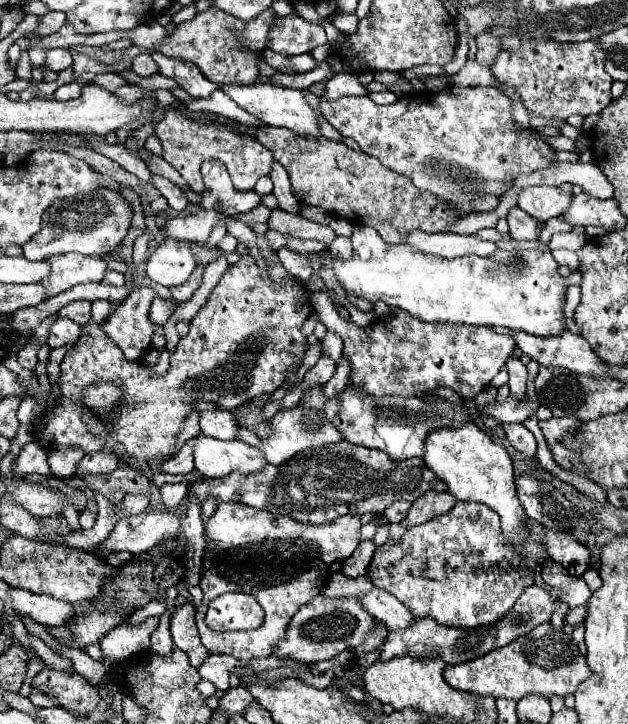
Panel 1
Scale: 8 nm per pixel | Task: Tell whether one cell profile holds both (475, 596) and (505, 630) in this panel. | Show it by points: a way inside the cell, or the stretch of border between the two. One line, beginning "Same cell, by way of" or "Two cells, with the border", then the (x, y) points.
Two cells, with the border (450, 627), (466, 629), (491, 627), (493, 624), (499, 623), (499, 620), (502, 620), (511, 611), (511, 608), (514, 608), (515, 602), (524, 592)

